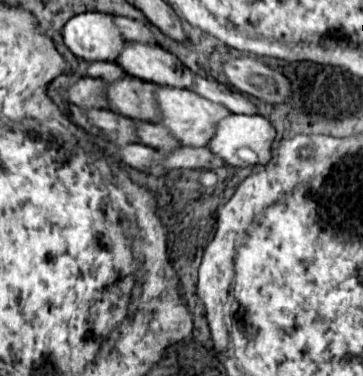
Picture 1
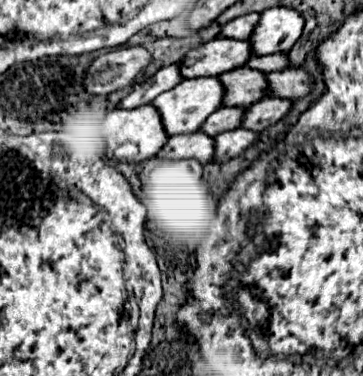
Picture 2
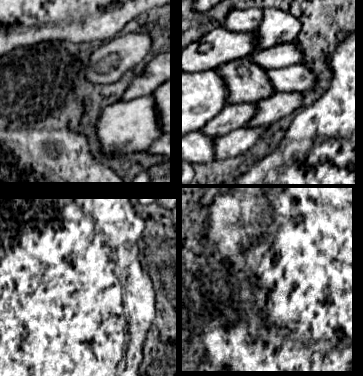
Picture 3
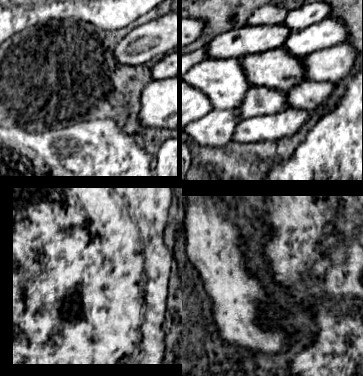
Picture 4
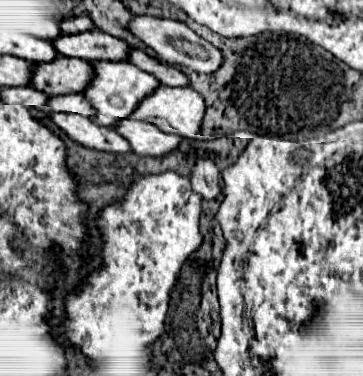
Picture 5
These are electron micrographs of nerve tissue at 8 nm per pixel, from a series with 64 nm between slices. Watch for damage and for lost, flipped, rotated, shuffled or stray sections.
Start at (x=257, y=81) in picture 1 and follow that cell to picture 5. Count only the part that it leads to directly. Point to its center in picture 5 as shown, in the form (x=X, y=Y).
(x=176, y=44)

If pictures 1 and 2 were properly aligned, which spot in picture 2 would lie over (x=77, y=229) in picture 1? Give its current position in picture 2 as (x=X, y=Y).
(x=298, y=230)

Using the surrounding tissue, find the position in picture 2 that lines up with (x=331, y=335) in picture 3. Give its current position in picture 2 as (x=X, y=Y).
(x=333, y=337)

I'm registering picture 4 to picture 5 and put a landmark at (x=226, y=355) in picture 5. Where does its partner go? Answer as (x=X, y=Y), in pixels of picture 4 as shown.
(x=159, y=346)

